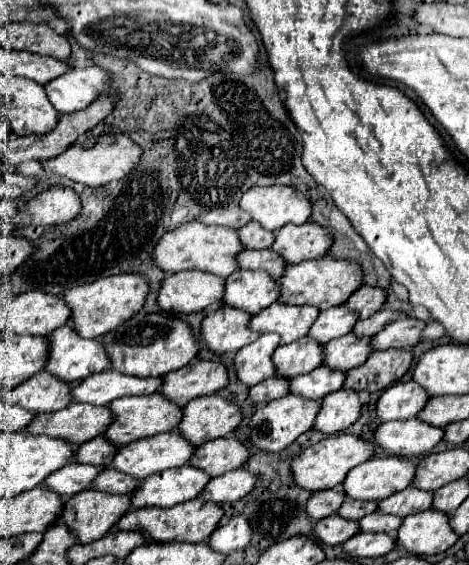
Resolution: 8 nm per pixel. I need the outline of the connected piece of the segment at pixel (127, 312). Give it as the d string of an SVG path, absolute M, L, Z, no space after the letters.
M120 274L120 276L106 276L98 278L92 284L80 284L70 290L66 290L60 298L70 308L70 324L82 338L98 338L116 326L120 322L132 318L144 304L148 294L148 282L146 278L140 278L138 274Z

